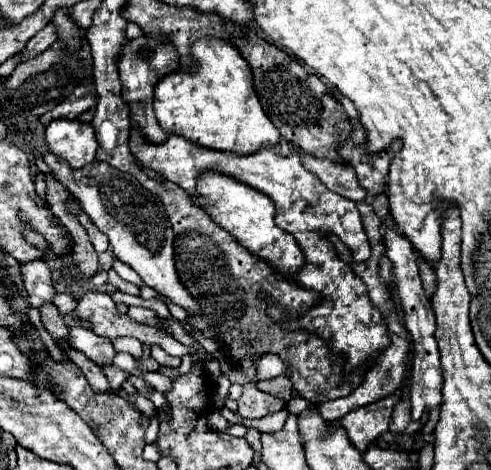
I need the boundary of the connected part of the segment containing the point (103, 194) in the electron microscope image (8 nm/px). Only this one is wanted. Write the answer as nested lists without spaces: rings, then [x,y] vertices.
[[[52,152],[44,154],[44,162],[52,168],[56,180],[80,202],[94,226],[110,238],[110,246],[124,264],[134,268],[150,288],[182,306],[188,314],[198,314],[198,302],[184,290],[174,268],[174,232],[160,198],[148,192],[134,176],[120,172],[106,162],[92,162],[92,166],[72,170],[68,162],[56,158]]]

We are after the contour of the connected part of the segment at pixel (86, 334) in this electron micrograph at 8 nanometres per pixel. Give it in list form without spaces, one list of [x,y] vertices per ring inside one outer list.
[[[82,326],[70,330],[70,344],[76,350],[84,352],[98,366],[110,366],[112,358],[118,354],[108,338],[100,338],[92,330],[86,330]]]

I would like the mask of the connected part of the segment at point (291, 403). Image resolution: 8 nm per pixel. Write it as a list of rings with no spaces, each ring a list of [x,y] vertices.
[[[294,396],[287,402],[286,408],[290,414],[298,415],[309,406],[310,402],[308,400],[300,396]]]

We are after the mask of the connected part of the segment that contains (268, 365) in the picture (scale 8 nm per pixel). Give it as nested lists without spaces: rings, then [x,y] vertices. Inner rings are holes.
[[[266,354],[266,356],[258,358],[258,362],[256,362],[256,372],[258,372],[258,378],[260,378],[260,380],[276,378],[276,376],[286,374],[286,364],[284,364],[278,356]]]

